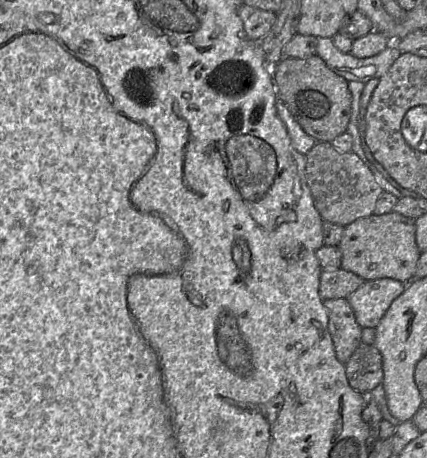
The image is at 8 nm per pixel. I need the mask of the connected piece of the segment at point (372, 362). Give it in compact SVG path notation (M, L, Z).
M360 343L344 366L350 387L366 397L383 383L382 356L374 345Z

